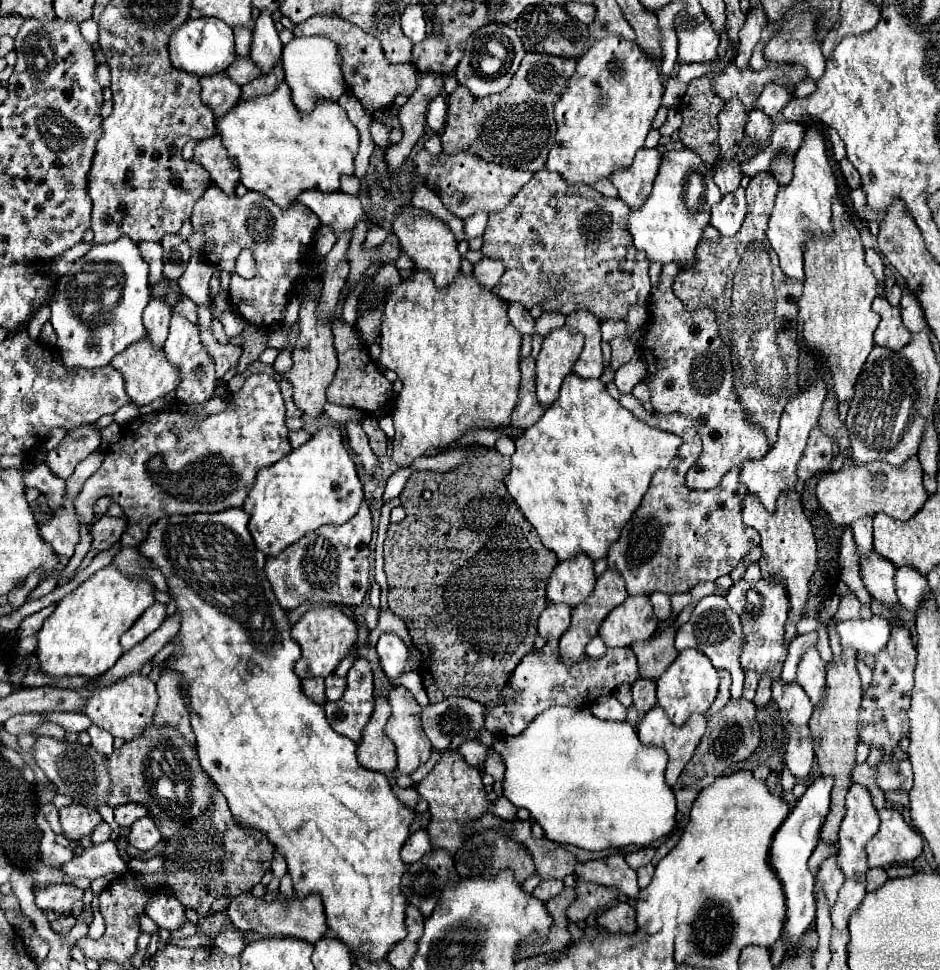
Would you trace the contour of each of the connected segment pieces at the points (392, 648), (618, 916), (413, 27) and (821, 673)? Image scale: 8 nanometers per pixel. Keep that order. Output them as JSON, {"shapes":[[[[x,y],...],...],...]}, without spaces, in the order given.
{"shapes":[[[[382,634],[376,644],[382,668],[390,680],[400,678],[406,670],[408,660],[408,648],[396,634]]],[[[619,902],[616,906],[606,910],[600,918],[598,924],[604,926],[608,932],[618,932],[618,934],[632,934],[636,932],[636,910],[629,903]]],[[[418,4],[406,6],[406,10],[402,14],[402,30],[414,44],[418,44],[426,38],[426,20],[424,20],[422,6],[418,6]]],[[[810,648],[798,664],[798,680],[806,694],[810,696],[814,708],[822,706],[824,700],[824,682],[826,682],[826,664],[822,662],[816,648]]]]}

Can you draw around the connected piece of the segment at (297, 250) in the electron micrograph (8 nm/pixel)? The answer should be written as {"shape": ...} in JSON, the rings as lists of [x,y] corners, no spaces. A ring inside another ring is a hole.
{"shape":[[[210,184],[204,196],[194,206],[190,222],[194,230],[204,230],[208,236],[202,250],[204,258],[210,264],[216,264],[222,270],[230,272],[230,302],[234,310],[238,310],[240,316],[254,326],[282,324],[288,332],[286,348],[292,350],[300,330],[298,324],[284,324],[284,310],[290,302],[290,292],[302,272],[302,266],[314,252],[312,244],[320,228],[320,220],[316,218],[316,214],[302,204],[294,204],[292,208],[282,210],[258,192],[248,192],[242,198],[226,196],[216,184]],[[244,248],[252,250],[256,262],[256,274],[250,280],[240,278],[234,270],[236,258]]]}

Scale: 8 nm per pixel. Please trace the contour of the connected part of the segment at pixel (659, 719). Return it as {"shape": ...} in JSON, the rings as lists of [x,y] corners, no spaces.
{"shape":[[[654,706],[650,712],[644,714],[644,718],[638,724],[638,738],[642,744],[646,746],[658,746],[664,748],[668,752],[668,768],[666,768],[666,784],[674,786],[682,768],[688,764],[688,760],[692,758],[702,734],[706,730],[706,716],[702,714],[692,714],[690,720],[684,726],[672,726],[670,718],[666,716],[664,710],[660,710],[660,706]]]}

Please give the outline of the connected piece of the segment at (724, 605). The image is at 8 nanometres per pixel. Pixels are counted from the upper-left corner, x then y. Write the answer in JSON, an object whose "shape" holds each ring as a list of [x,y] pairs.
{"shape":[[[706,596],[696,604],[696,608],[692,612],[692,618],[684,626],[678,628],[676,640],[674,640],[676,650],[694,648],[694,650],[706,654],[710,658],[712,666],[726,668],[732,674],[732,698],[742,696],[742,684],[744,684],[744,670],[740,668],[740,662],[738,662],[738,646],[740,646],[740,640],[742,640],[740,630],[742,630],[742,626],[738,622],[738,616],[730,610],[726,598]]]}

